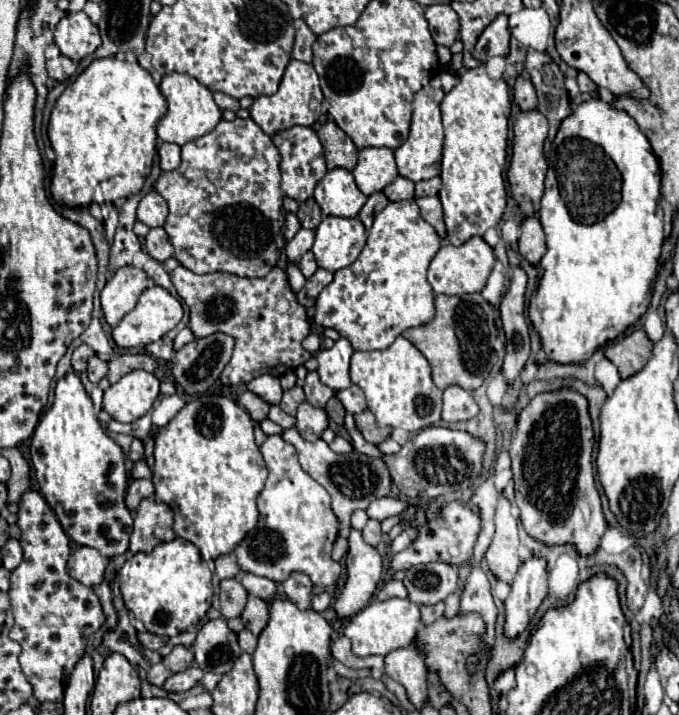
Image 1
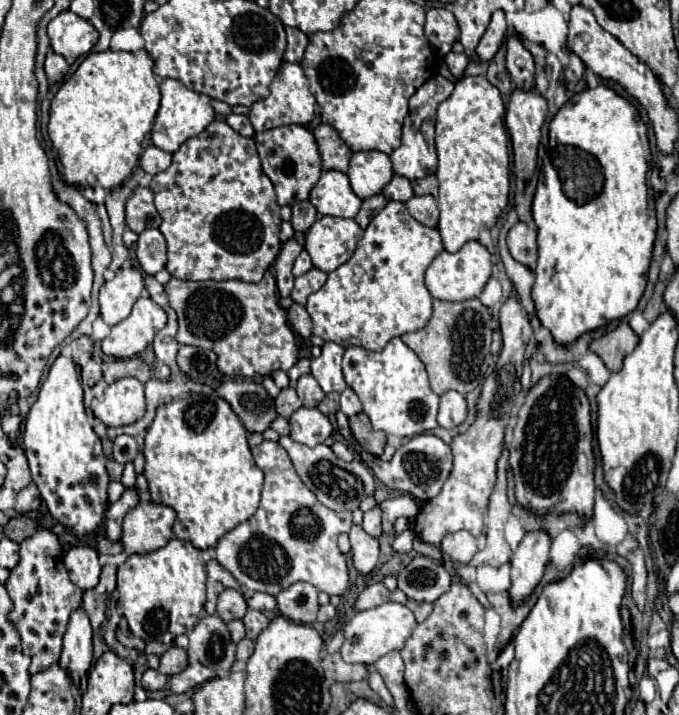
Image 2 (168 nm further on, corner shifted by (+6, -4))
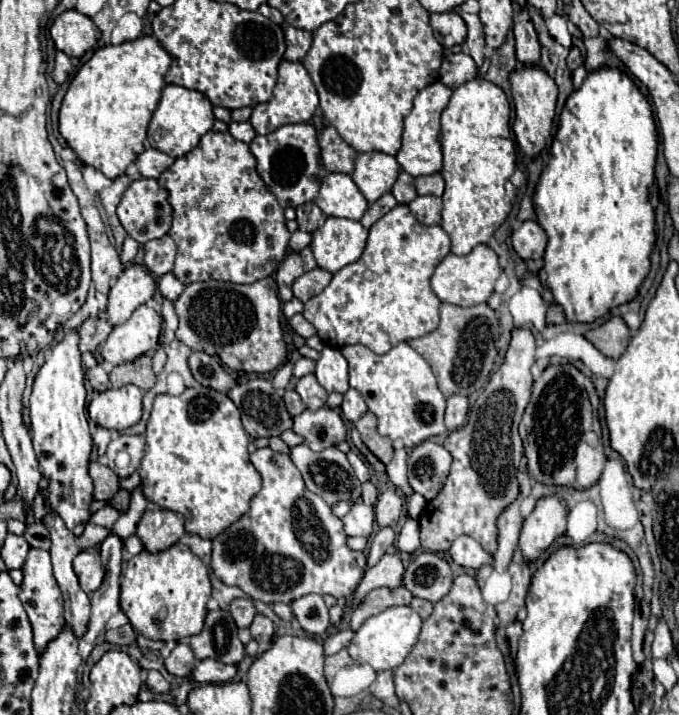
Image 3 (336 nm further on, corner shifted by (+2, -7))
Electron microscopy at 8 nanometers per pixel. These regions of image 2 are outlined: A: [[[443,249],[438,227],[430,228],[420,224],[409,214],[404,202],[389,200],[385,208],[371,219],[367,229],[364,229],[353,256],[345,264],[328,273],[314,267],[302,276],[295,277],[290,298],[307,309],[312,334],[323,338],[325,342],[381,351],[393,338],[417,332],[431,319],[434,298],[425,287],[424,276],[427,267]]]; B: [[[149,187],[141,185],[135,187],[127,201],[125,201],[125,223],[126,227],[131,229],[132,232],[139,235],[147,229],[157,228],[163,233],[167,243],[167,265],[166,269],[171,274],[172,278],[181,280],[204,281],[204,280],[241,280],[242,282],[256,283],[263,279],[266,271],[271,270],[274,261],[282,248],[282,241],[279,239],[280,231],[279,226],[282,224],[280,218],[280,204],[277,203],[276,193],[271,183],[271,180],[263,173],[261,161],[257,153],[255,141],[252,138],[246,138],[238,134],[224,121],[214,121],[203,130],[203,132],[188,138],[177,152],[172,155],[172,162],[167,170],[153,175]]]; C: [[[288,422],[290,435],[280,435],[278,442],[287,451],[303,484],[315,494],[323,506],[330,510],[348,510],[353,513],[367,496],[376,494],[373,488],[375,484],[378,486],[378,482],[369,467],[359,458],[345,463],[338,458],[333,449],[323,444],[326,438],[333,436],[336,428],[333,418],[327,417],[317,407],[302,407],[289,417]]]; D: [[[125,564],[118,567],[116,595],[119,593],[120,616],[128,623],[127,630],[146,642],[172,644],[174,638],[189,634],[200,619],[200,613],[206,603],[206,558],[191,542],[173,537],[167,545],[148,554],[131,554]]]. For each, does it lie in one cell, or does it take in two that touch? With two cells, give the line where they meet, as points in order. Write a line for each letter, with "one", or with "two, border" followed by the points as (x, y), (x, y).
A: two, border (328, 273), (321, 287), (313, 291), (306, 298), (304, 306)
B: two, border (149, 187), (154, 195), (154, 206), (161, 218), (158, 228)
C: two, border (289, 436), (295, 441), (311, 447), (318, 443), (322, 444)
D: one

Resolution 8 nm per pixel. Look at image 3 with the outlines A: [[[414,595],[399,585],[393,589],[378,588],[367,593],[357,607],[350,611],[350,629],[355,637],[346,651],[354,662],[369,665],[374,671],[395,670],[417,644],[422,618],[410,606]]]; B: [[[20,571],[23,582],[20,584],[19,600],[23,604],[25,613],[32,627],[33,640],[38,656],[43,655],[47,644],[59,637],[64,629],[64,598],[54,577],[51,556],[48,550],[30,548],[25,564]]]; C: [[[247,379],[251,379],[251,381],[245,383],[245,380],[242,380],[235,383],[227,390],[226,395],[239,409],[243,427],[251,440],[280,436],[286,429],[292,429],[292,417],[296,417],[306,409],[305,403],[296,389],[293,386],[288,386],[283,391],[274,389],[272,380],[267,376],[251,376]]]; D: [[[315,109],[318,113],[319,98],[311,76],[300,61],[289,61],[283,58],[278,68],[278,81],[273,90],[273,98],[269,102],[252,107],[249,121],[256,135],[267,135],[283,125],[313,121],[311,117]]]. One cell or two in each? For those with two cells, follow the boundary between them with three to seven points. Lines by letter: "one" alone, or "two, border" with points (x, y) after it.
A: two, border (409, 606), (389, 606), (377, 614), (369, 616), (353, 631)
B: one
C: two, border (283, 391), (281, 394), (282, 401), (286, 410), (292, 416)
D: one

